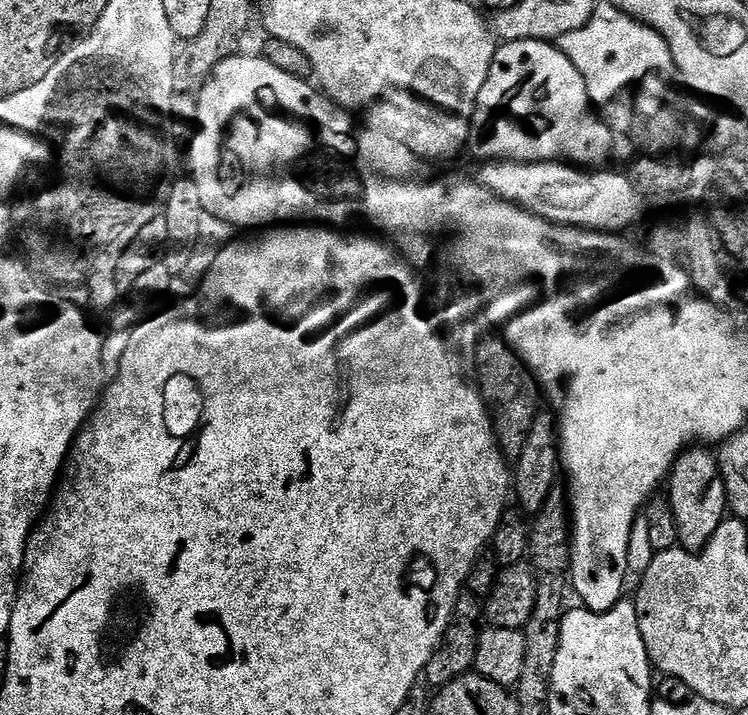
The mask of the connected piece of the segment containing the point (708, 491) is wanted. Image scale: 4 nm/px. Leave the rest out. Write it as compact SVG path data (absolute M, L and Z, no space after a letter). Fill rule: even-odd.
M696 446L689 447L672 467L666 481L667 488L666 499L672 507L674 522L678 524L679 547L688 552L701 552L710 542L714 530L718 530L718 526L722 526L729 515L727 490L723 484L717 453Z

